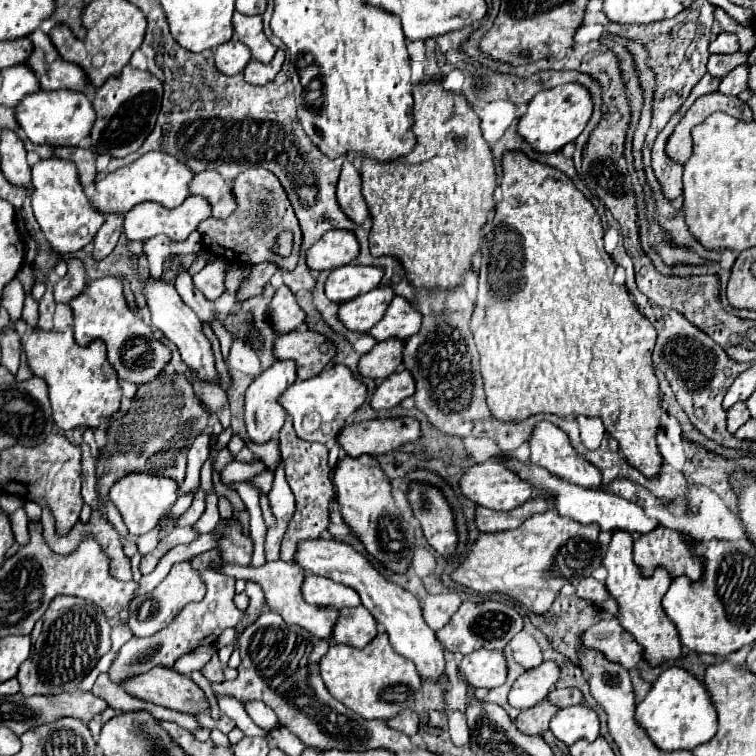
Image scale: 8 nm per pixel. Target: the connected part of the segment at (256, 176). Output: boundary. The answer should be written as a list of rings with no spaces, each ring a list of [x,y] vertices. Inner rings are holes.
[[[254,166],[244,170],[232,186],[232,192],[236,194],[236,202],[238,208],[232,214],[232,218],[226,218],[224,222],[216,220],[216,218],[208,218],[198,226],[198,232],[202,234],[202,244],[208,252],[212,252],[214,256],[222,256],[230,262],[246,262],[246,264],[260,264],[260,262],[274,262],[284,270],[294,270],[300,258],[300,246],[302,246],[302,230],[298,224],[298,218],[290,206],[290,200],[280,184],[280,180],[266,168],[262,166]],[[260,200],[268,202],[270,214],[266,218],[260,216],[262,208],[260,208]],[[282,230],[290,230],[294,234],[294,248],[292,254],[288,258],[278,256],[272,252],[272,246],[276,244],[276,238]]]

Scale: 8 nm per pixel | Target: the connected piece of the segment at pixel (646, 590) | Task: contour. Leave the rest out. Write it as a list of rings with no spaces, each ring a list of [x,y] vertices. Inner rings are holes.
[[[614,530],[612,532],[612,540],[608,544],[608,550],[606,550],[602,564],[608,570],[606,588],[608,588],[610,596],[616,598],[616,602],[620,604],[620,616],[618,616],[620,624],[628,632],[632,632],[632,636],[644,646],[644,658],[652,666],[662,664],[664,660],[680,658],[682,656],[682,644],[678,640],[676,626],[664,614],[664,608],[660,604],[662,596],[670,588],[668,570],[658,566],[652,576],[644,576],[640,572],[640,566],[636,566],[636,562],[632,560],[632,534],[626,530]]]

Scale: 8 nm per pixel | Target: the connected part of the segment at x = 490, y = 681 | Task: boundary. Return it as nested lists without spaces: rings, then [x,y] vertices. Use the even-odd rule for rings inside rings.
[[[486,648],[464,656],[460,670],[466,676],[466,682],[474,688],[496,688],[506,680],[508,674],[504,652]]]

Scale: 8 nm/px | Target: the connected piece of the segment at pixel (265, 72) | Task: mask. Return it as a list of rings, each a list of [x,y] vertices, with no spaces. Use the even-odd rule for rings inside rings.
[[[278,50],[274,60],[270,64],[262,64],[262,62],[256,62],[252,60],[246,68],[244,68],[244,80],[248,84],[268,84],[274,80],[274,76],[280,72],[284,64],[284,52]]]

